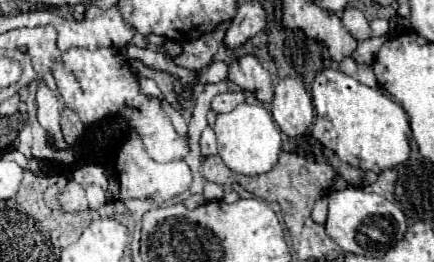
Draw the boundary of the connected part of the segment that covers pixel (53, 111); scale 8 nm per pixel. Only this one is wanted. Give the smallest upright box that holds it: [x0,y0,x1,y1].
[37,85,67,149]

